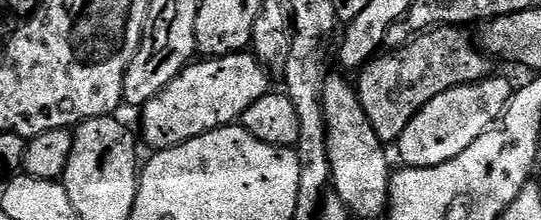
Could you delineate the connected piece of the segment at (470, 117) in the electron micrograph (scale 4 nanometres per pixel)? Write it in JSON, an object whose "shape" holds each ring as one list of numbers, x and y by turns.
{"shape":[[490,77,435,97,410,121,397,140,395,150,401,154,400,162,407,167,434,167,459,157,471,141,501,118,514,90,514,84,507,80]]}

